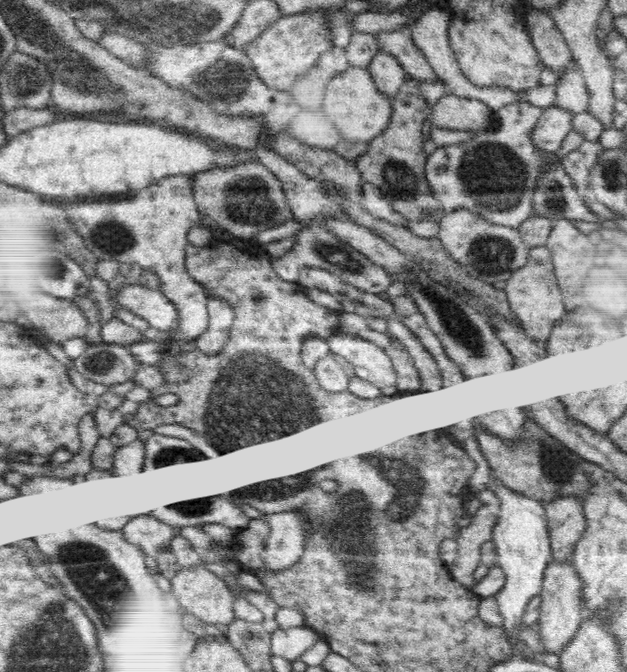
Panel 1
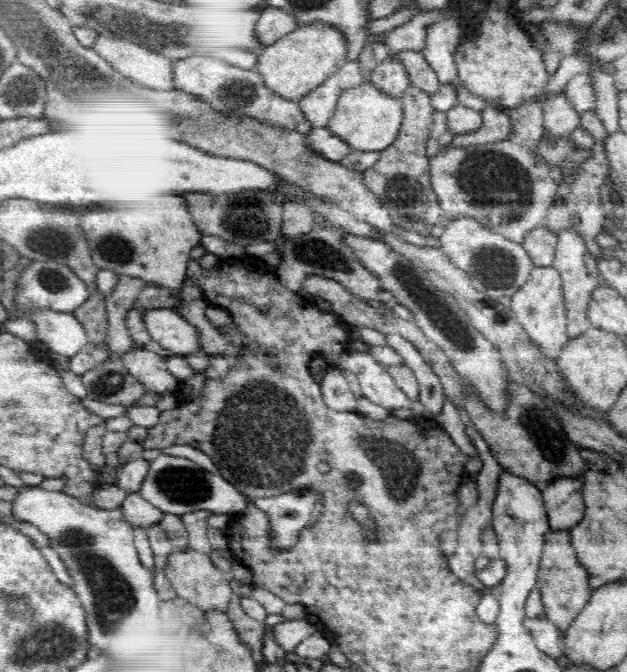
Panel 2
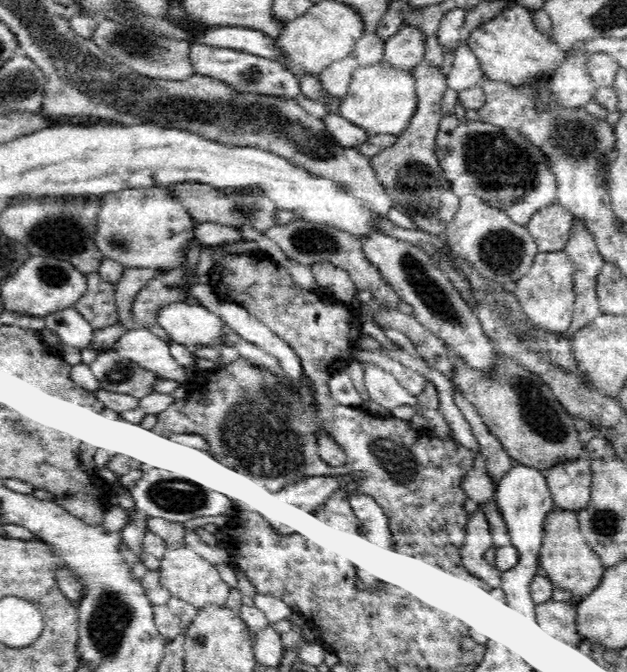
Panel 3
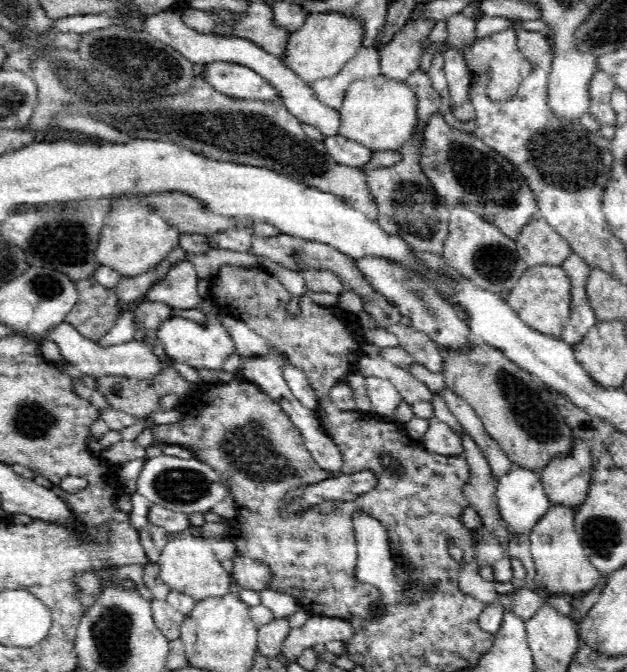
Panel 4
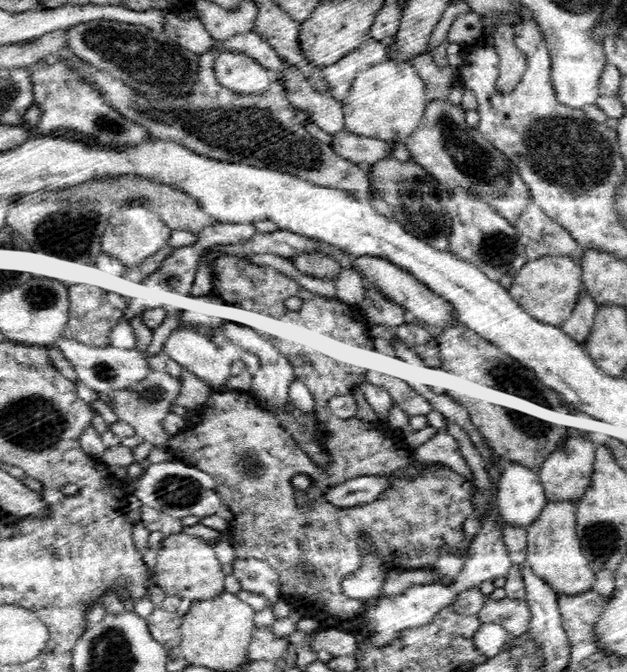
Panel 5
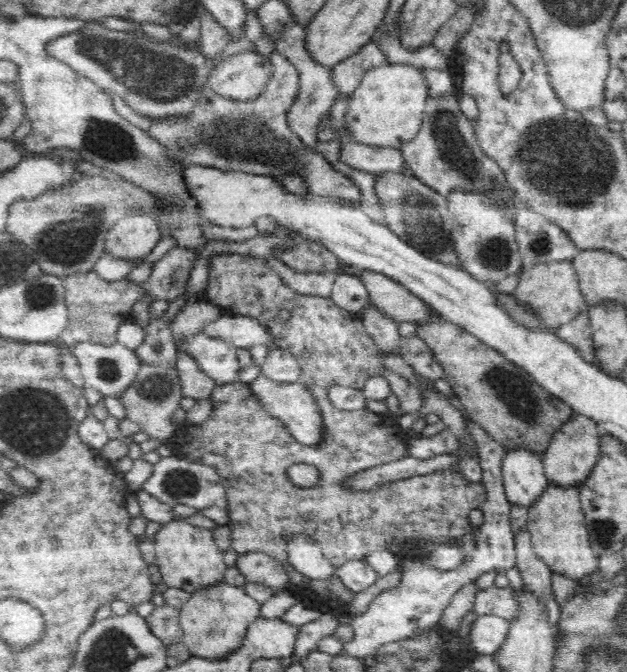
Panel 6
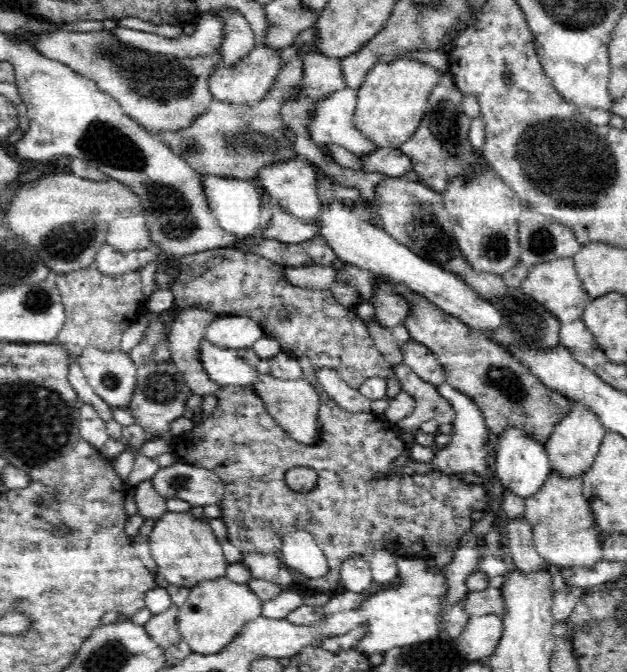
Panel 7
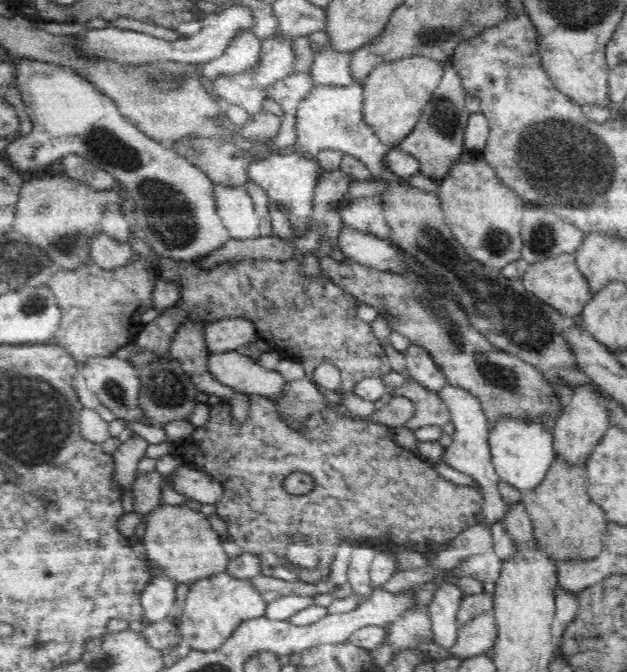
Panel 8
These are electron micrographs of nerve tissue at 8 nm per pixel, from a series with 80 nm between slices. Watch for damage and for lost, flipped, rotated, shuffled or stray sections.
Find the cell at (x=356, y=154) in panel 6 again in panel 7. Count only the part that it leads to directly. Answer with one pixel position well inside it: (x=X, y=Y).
(x=394, y=162)

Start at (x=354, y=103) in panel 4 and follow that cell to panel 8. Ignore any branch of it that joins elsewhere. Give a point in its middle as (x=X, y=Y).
(x=395, y=95)

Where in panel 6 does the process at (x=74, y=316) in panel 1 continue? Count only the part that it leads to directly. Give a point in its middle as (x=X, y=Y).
(x=112, y=369)

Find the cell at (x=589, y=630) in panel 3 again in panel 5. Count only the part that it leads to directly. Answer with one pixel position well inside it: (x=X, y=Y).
(x=624, y=628)

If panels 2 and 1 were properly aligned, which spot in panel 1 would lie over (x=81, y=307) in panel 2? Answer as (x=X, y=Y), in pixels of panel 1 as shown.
(x=78, y=296)

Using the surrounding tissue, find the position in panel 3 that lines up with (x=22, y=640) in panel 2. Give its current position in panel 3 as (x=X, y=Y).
(x=18, y=647)

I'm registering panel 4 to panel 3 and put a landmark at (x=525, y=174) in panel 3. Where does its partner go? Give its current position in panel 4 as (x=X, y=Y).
(x=516, y=192)

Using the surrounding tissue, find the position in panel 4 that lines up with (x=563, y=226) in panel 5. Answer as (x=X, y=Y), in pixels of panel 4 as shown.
(x=561, y=234)

